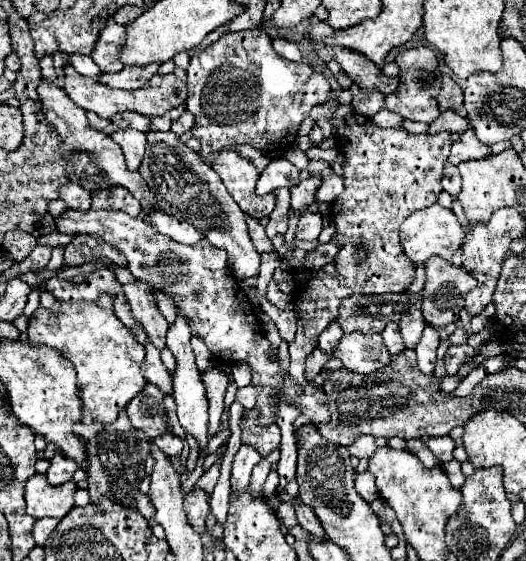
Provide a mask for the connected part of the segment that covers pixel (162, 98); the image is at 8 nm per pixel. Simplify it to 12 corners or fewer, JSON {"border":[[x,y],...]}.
{"border":[[63,67],[59,83],[81,109],[105,119],[161,117],[187,99],[174,74],[143,89],[111,89]]}

